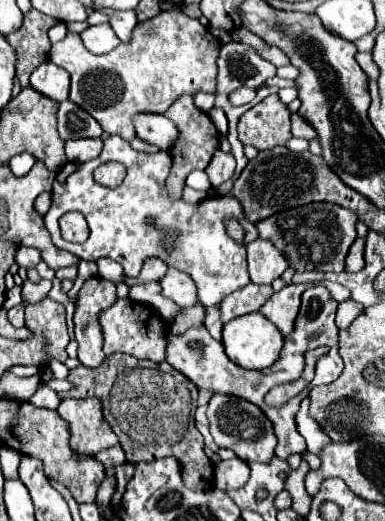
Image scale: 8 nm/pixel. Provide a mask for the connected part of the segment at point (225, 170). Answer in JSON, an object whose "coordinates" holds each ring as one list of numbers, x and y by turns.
{"coordinates":[[218,150,218,154,214,154,210,166,206,168,206,174,210,178,210,184,212,188,218,188,220,184,224,184,226,180,232,178,234,174,234,168,236,168,236,160,232,154,226,154,222,150]]}

